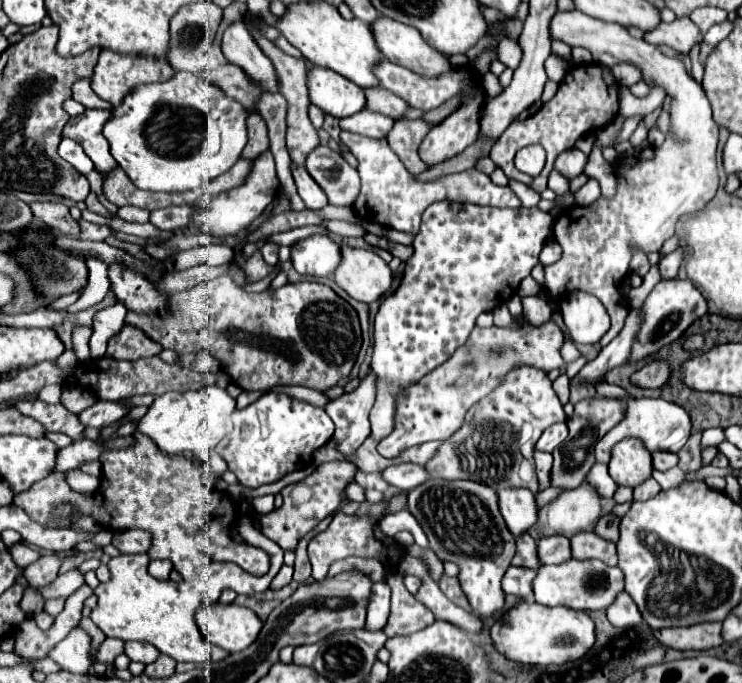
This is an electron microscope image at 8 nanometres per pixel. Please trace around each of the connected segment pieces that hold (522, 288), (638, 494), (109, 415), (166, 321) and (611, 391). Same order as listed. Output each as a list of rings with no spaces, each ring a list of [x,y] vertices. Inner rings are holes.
[[[528,276],[521,282],[521,285],[519,285],[519,289],[517,290],[517,294],[520,297],[526,297],[526,296],[532,296],[537,295],[537,293],[540,291],[541,285],[533,279],[533,277]]]
[[[651,477],[645,483],[641,483],[639,487],[635,487],[633,495],[635,495],[635,501],[647,501],[647,499],[655,497],[659,491],[661,491],[661,485]]]
[[[97,401],[93,407],[79,413],[79,419],[87,427],[107,427],[129,413],[129,405],[121,401]]]
[[[221,275],[215,281],[205,281],[189,291],[173,293],[169,299],[171,307],[167,315],[155,319],[149,315],[131,315],[129,311],[125,325],[141,329],[165,349],[183,355],[201,349],[209,351],[221,363],[221,371],[225,371],[243,391],[263,391],[275,385],[303,385],[325,391],[351,373],[361,347],[361,327],[355,309],[323,283],[299,281],[287,283],[277,291],[247,293],[229,275]]]
[[[597,381],[597,387],[595,391],[601,395],[601,397],[619,397],[619,399],[627,399],[627,391],[617,387],[617,385],[611,385],[607,381]]]

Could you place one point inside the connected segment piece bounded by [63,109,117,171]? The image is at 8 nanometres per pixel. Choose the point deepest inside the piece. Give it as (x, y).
(86, 128)

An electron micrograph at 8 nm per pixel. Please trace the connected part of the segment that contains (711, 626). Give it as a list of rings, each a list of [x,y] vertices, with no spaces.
[[[699,623],[691,627],[671,627],[653,631],[655,639],[663,647],[673,647],[677,651],[705,651],[711,647],[719,647],[721,639],[721,623]]]

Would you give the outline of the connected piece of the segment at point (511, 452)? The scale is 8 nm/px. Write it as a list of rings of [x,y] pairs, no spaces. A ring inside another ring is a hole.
[[[517,365],[503,377],[501,385],[491,391],[491,395],[483,397],[467,411],[463,425],[443,441],[433,459],[425,463],[425,471],[433,479],[469,479],[493,487],[495,491],[525,487],[537,495],[539,481],[533,461],[535,443],[549,425],[565,419],[567,415],[547,373],[531,365]]]

